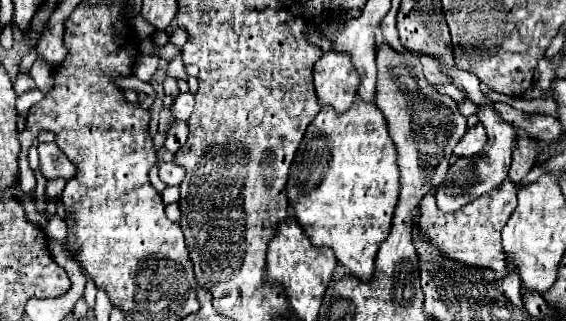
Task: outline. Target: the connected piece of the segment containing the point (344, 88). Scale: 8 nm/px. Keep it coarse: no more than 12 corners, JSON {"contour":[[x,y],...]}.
{"contour":[[328,50],[314,64],[322,106],[346,112],[360,76],[350,56]]}

